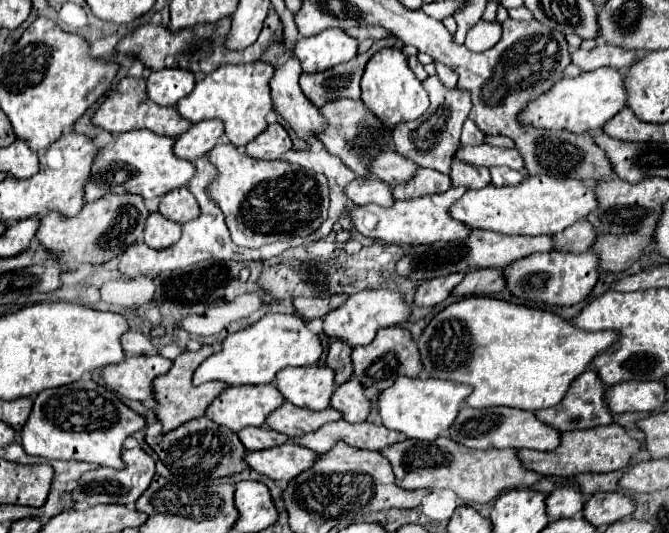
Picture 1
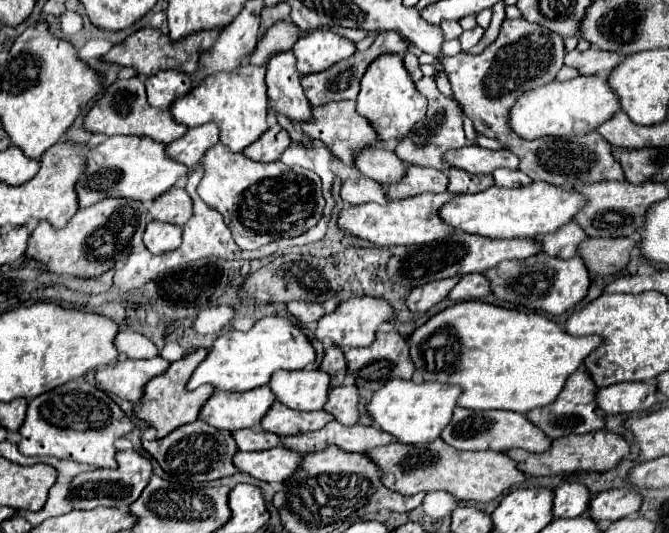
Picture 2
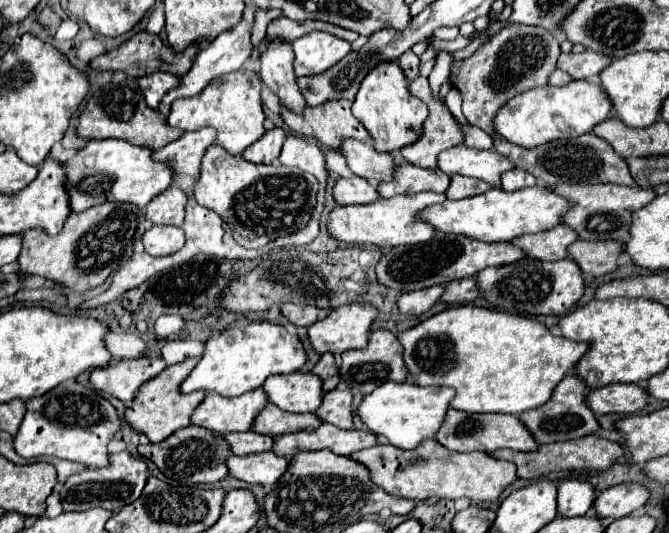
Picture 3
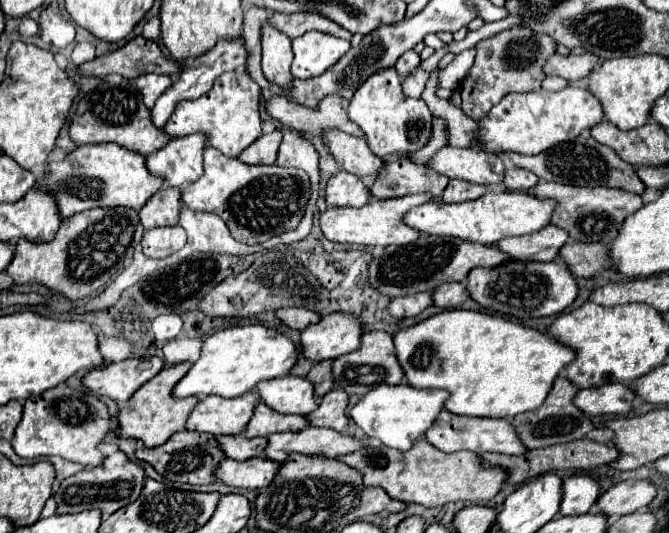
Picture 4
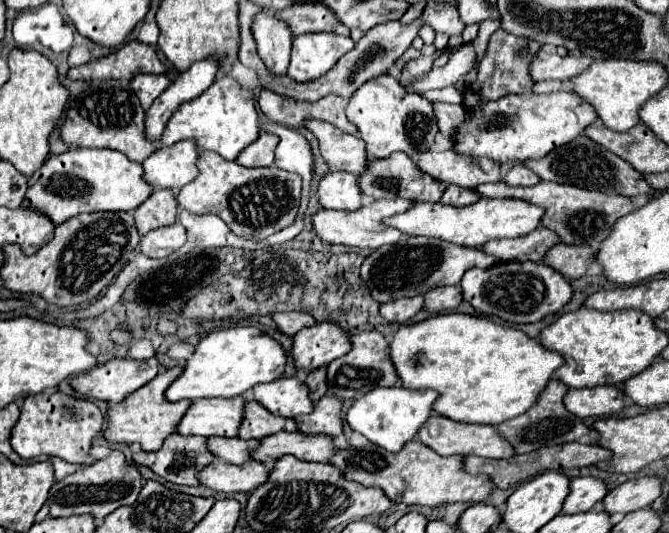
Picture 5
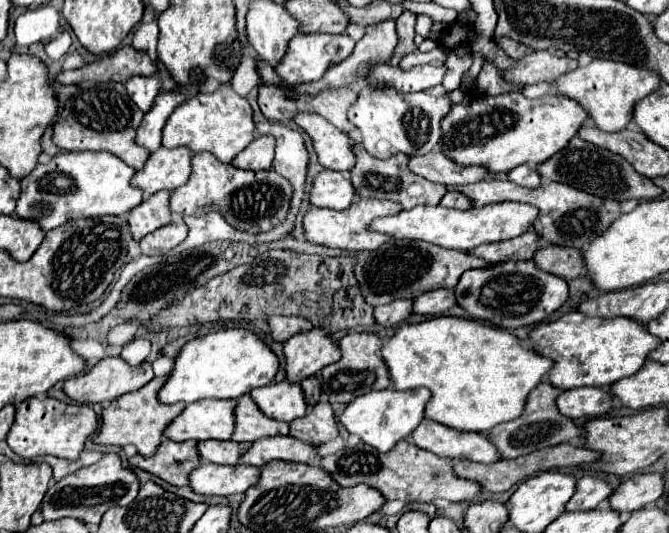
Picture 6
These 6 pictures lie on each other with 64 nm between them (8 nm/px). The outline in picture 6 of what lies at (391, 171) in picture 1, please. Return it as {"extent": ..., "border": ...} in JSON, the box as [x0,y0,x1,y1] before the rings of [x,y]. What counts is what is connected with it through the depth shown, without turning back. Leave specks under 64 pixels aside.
{"extent":[294,114,356,170],"border":[[[296,114],[294,122],[308,132],[314,142],[314,150],[318,154],[318,162],[328,170],[352,170],[356,164],[354,140],[336,130],[330,122],[320,118],[318,114]]]}

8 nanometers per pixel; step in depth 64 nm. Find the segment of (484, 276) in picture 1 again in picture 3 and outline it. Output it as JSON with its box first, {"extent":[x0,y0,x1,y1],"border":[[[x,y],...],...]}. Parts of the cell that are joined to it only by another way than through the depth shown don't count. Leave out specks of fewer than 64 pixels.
{"extent":[442,278,480,304],"border":[[[464,278],[464,280],[454,280],[454,282],[448,282],[446,286],[448,290],[444,292],[442,300],[448,302],[448,304],[468,304],[468,302],[474,302],[478,296],[480,296],[480,290],[478,290],[478,282],[476,278]]]}

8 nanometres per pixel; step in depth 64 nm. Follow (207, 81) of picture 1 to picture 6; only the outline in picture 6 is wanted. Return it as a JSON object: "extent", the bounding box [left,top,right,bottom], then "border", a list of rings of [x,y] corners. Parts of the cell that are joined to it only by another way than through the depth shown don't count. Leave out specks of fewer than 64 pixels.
{"extent":[162,82,256,162],"border":[[[228,82],[220,84],[214,92],[200,92],[178,106],[162,130],[162,146],[188,146],[192,152],[206,150],[220,158],[220,162],[232,162],[232,158],[254,140],[254,130],[256,124],[250,102],[244,96],[238,96]]]}

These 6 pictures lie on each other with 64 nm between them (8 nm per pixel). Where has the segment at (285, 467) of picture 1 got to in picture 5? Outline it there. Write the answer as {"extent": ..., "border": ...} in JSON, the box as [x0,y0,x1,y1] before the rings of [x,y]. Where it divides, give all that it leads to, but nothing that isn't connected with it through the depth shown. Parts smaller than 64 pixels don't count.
{"extent":[200,460,268,492],"border":[[[222,460],[212,462],[200,472],[200,482],[212,490],[220,492],[250,492],[268,480],[268,468],[262,462],[244,462],[244,466],[222,464]]]}

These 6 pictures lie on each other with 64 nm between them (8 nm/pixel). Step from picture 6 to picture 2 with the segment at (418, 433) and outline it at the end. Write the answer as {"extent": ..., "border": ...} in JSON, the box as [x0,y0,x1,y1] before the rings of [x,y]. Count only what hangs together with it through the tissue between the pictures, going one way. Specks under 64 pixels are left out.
{"extent":[442,408,552,452],"border":[[[456,408],[452,422],[442,430],[444,442],[458,450],[510,450],[510,448],[524,448],[528,452],[544,452],[552,446],[552,438],[544,434],[538,426],[528,422],[526,414],[506,412],[506,410],[464,410]]]}

